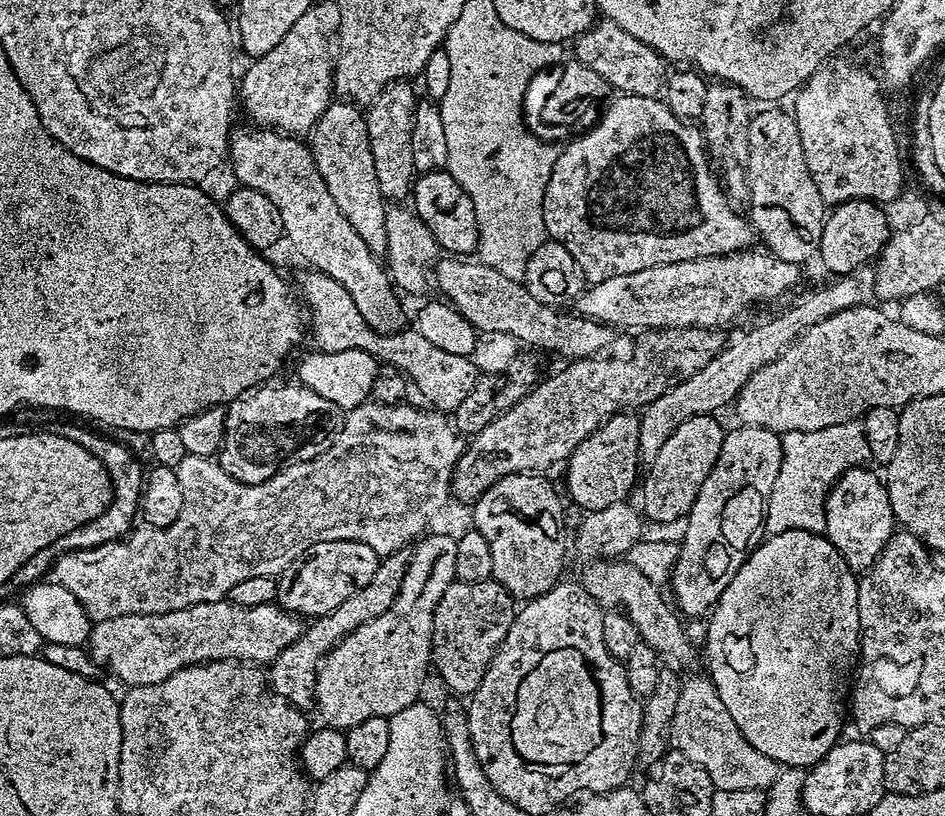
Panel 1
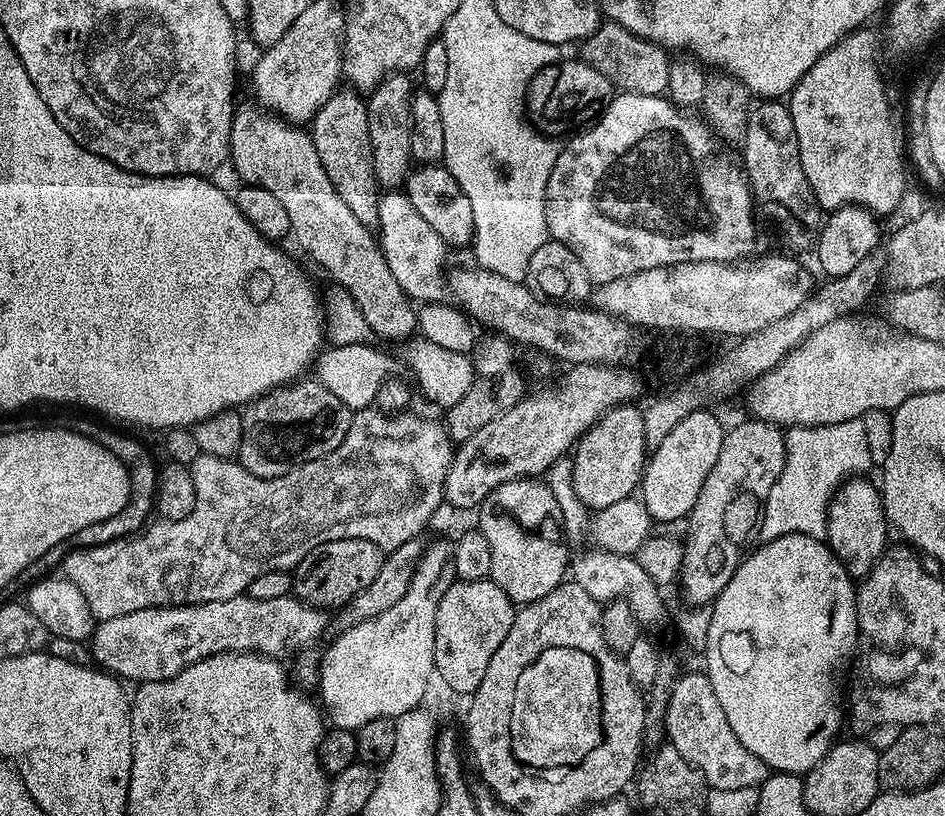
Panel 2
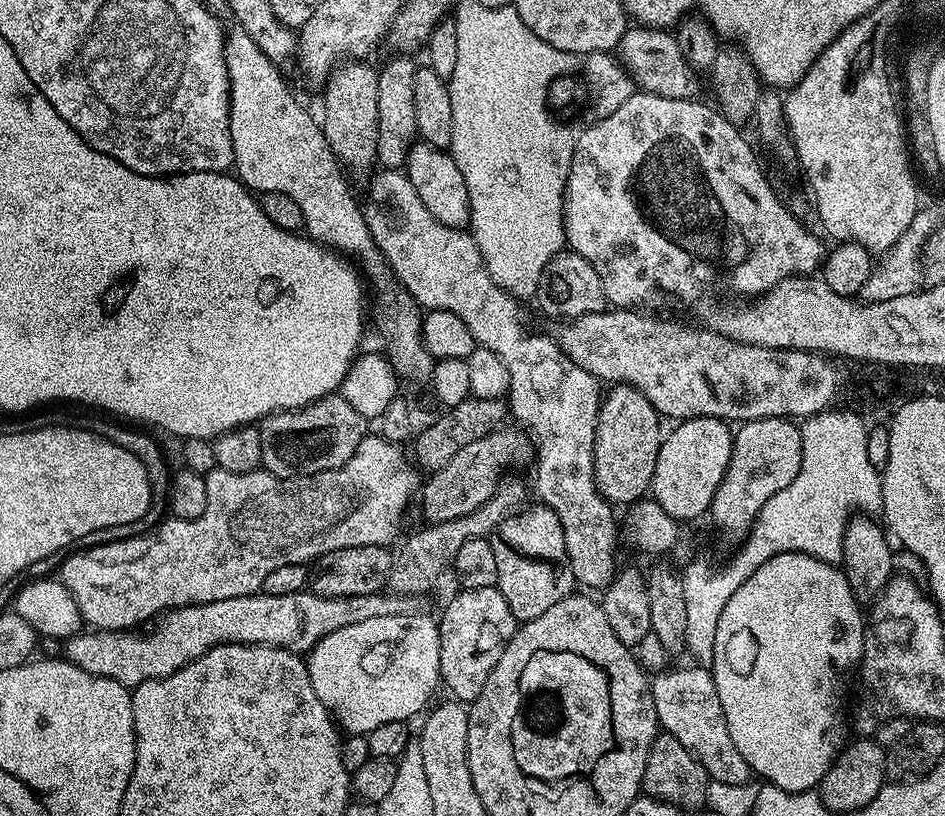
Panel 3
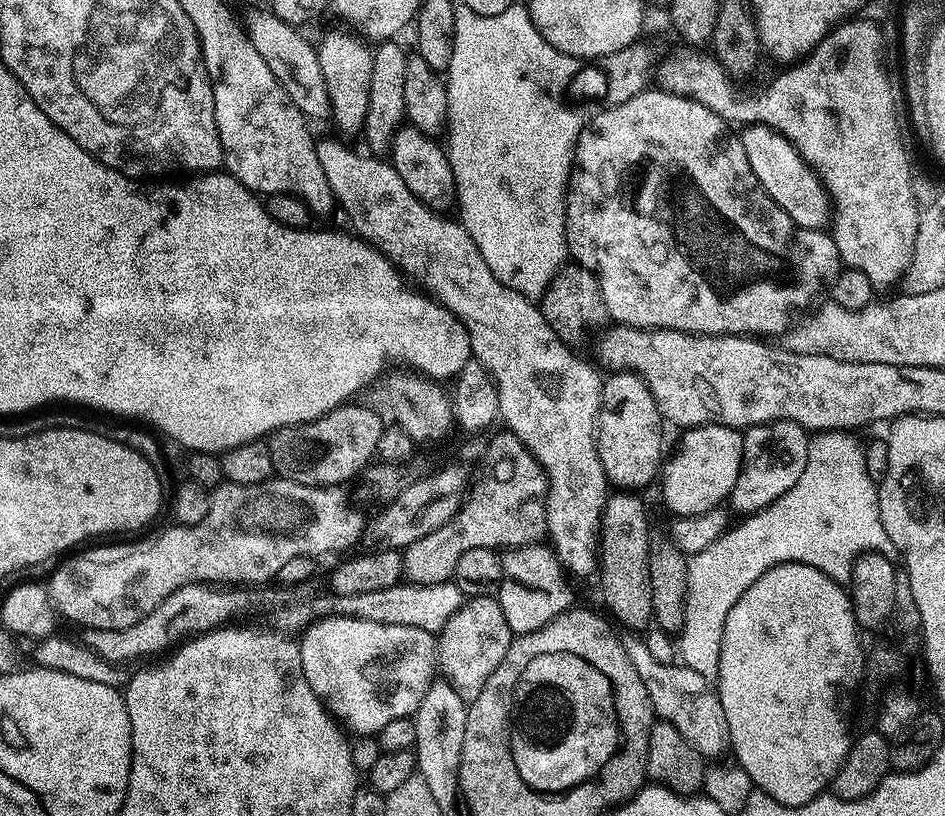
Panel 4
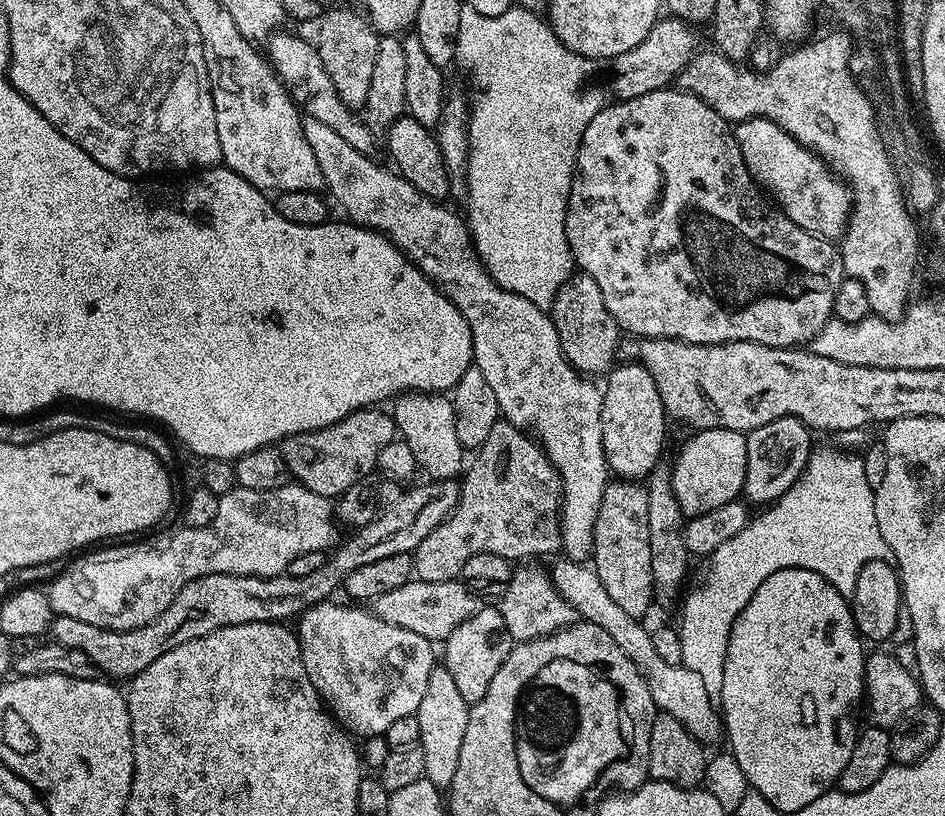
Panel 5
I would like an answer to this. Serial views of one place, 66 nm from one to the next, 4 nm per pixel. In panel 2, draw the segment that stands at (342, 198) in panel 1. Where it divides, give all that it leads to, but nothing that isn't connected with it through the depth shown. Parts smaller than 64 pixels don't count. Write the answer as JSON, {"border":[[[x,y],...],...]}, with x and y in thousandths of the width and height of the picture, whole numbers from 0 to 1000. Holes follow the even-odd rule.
{"border":[[[357,110],[352,113],[351,119],[334,136],[334,143],[328,148],[328,165],[332,174],[332,181],[337,184],[337,191],[341,194],[341,203],[348,214],[349,223],[353,223],[353,233],[358,233],[362,248],[366,248],[366,252],[370,252],[370,259],[375,262],[375,267],[379,267],[379,272],[394,277],[401,271],[400,257],[404,252],[404,245],[402,245],[404,232],[398,224],[396,213],[396,189],[392,179],[389,130],[386,119],[380,112],[371,112]]]}

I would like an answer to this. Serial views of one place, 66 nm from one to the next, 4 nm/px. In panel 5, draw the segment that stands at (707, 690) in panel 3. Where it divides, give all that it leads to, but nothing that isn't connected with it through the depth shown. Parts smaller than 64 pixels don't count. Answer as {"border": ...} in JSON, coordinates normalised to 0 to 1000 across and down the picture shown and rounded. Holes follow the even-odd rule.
{"border":[[[593,684],[585,696],[582,696],[584,716],[593,724],[593,730],[606,748],[611,756],[625,761],[626,765],[637,767],[650,787],[654,787],[654,797],[671,811],[671,816],[679,826],[684,841],[688,841],[690,859],[702,876],[709,880],[717,880],[726,895],[738,908],[751,912],[764,902],[764,877],[756,862],[756,854],[747,850],[747,841],[743,841],[743,831],[734,826],[734,821],[725,819],[723,814],[710,814],[704,811],[692,797],[690,776],[684,768],[680,770],[678,761],[672,755],[661,752],[653,740],[641,728],[641,718],[633,708],[630,695],[619,690]]]}

